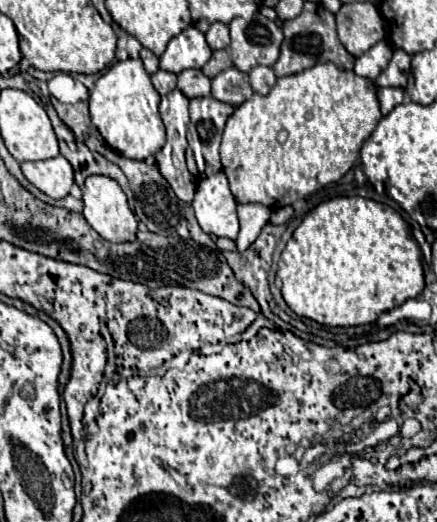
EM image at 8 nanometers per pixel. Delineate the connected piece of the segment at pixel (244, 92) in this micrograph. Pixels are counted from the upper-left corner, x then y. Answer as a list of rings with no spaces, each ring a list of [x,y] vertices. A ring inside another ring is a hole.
[[[230,67],[212,79],[212,97],[232,107],[242,105],[252,93],[254,91],[248,83],[248,73],[242,73],[236,67]]]

